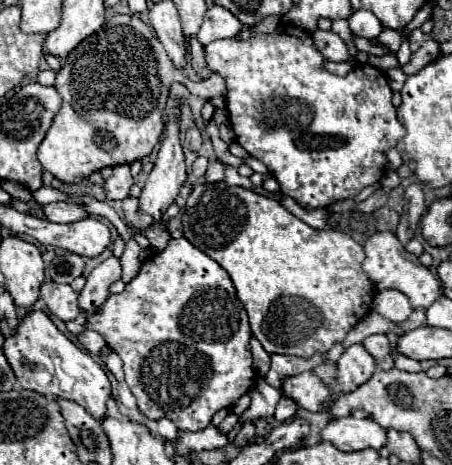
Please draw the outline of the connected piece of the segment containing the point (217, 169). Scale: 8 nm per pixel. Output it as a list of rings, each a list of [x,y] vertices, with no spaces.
[[[219,160],[209,162],[207,172],[205,172],[205,180],[207,180],[207,182],[221,182],[223,176],[225,176],[223,170],[225,170],[225,164],[223,164],[223,162],[219,162]]]

